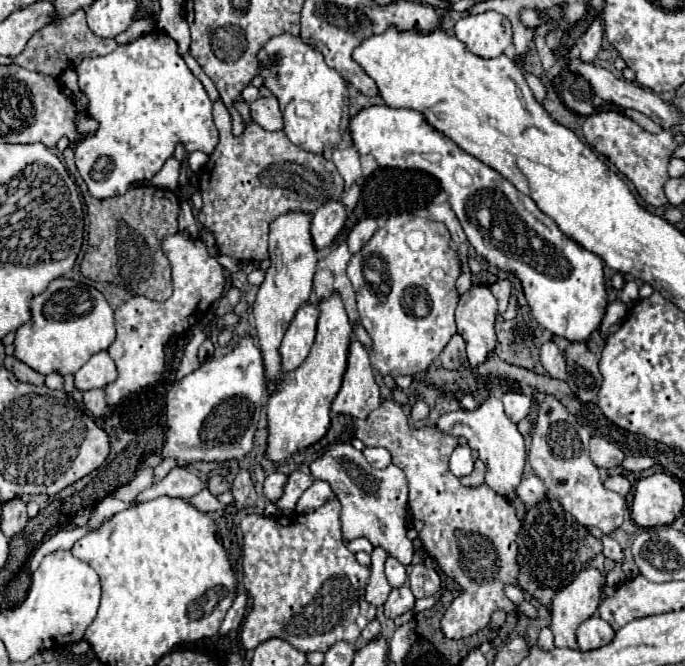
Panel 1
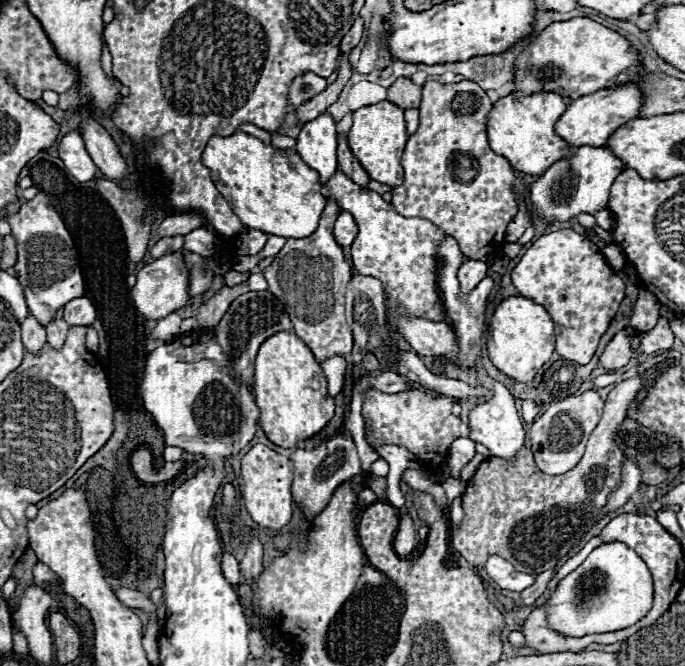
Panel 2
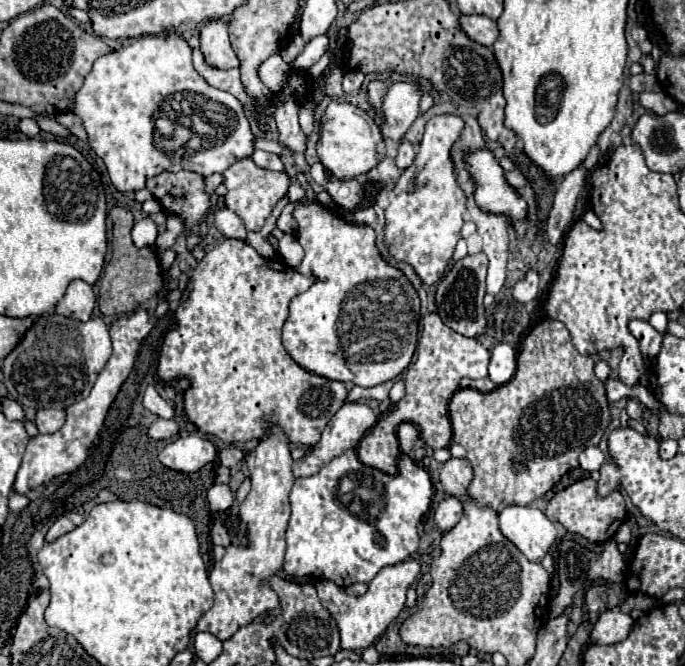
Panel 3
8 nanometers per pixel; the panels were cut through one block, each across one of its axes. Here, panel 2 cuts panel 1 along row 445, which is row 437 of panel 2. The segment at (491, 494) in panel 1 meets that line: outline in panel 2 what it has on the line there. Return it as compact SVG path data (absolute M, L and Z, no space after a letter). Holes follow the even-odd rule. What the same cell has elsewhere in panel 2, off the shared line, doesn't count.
M374 388L364 390L362 396L364 396L362 416L364 422L368 424L366 442L370 446L382 446L382 444L406 446L414 450L414 454L418 454L428 468L438 468L444 462L448 446L456 438L469 436L469 426L452 414L454 400L450 396L422 392L422 390L386 394Z

